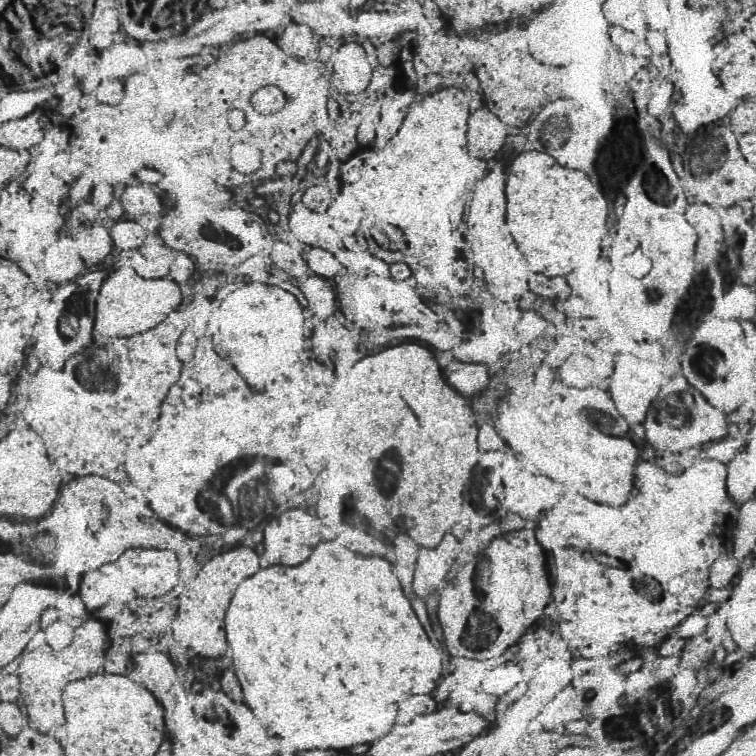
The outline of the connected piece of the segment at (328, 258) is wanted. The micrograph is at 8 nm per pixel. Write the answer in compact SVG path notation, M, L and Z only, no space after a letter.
M312 247L312 249L308 249L308 251L304 253L304 259L306 259L310 271L312 271L314 275L324 277L324 279L334 279L336 273L340 271L340 263L332 257L332 253L328 253L328 251L324 251L324 249Z

